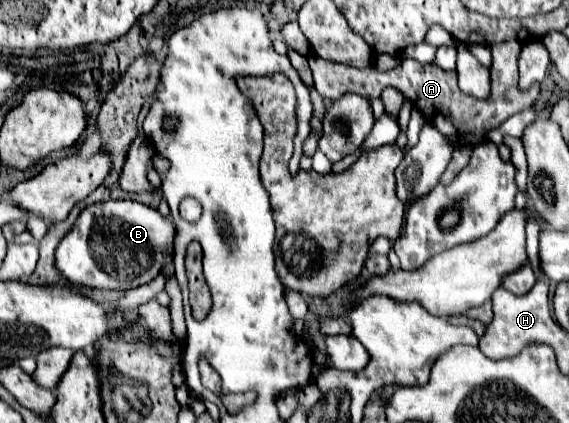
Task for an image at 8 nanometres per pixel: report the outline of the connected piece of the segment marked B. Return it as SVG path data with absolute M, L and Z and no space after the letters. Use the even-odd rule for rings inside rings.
M136 201L94 203L80 213L80 219L76 219L74 227L60 241L54 269L74 285L128 291L148 283L160 273L160 267L172 259L172 243L174 223L156 209ZM90 243L96 243L96 259L90 251Z

